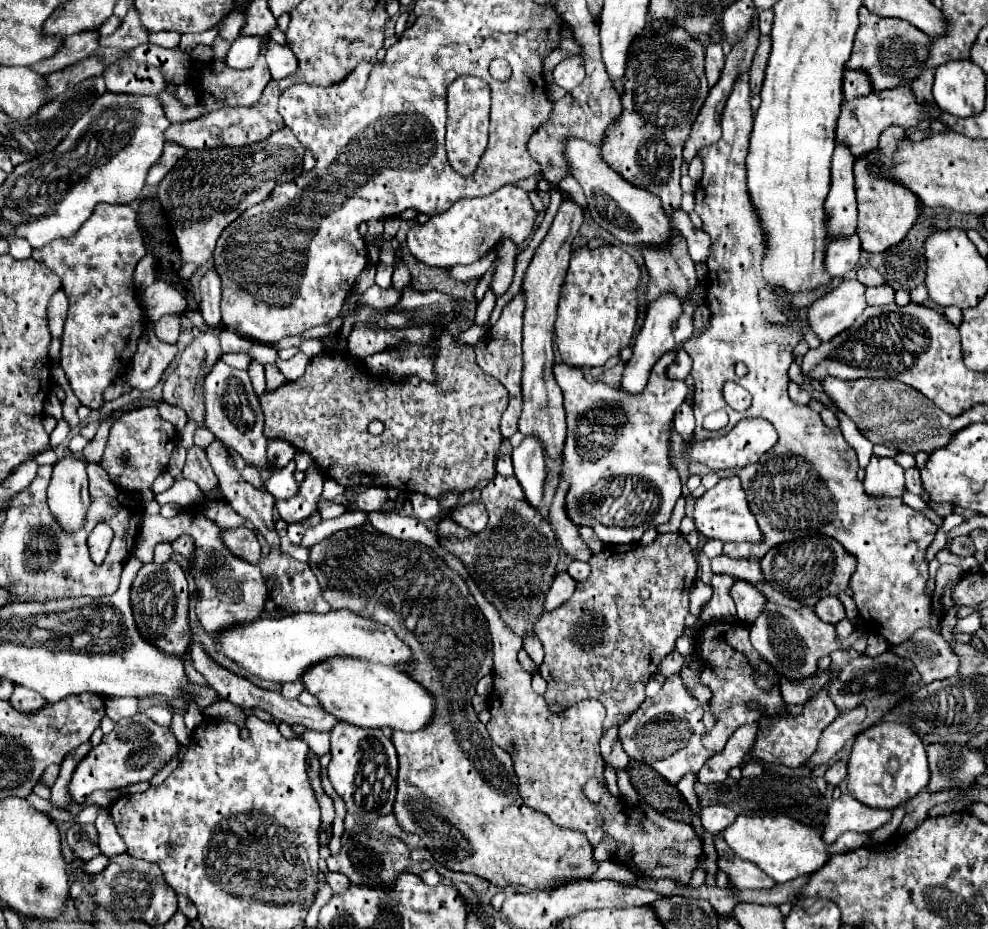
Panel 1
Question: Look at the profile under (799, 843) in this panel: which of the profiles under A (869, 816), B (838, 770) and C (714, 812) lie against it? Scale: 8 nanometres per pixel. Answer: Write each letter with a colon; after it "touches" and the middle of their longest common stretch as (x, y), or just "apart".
A: touches (841, 833)
B: apart
C: touches (730, 824)

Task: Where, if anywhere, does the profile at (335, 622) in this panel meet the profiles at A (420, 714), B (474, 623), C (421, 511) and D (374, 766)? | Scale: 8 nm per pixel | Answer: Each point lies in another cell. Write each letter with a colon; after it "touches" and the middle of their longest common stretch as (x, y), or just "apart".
A: touches (352, 659)
B: touches (385, 624)
C: apart
D: apart

